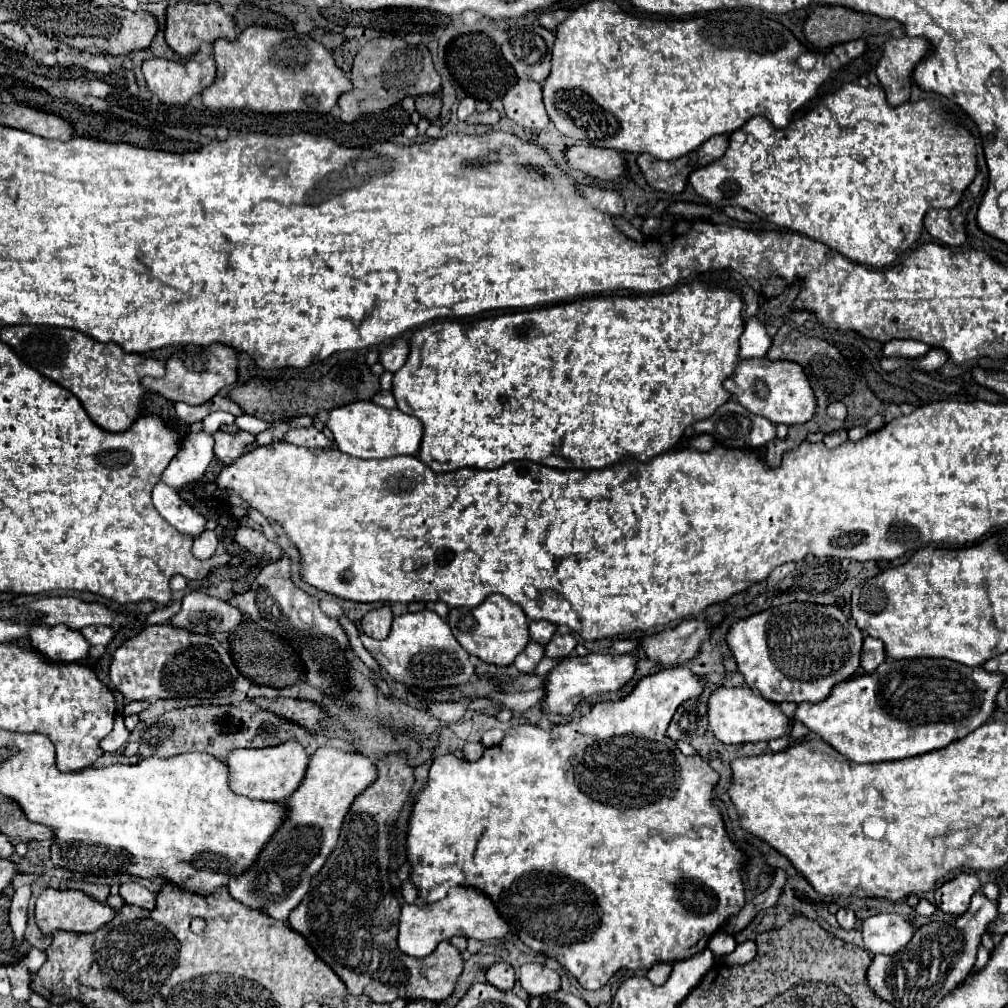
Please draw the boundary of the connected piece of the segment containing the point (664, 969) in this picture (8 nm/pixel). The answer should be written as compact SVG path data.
M656 963L656 965L646 973L646 977L648 977L654 985L664 985L666 979L670 977L670 971L672 971L672 965L668 965L668 963Z

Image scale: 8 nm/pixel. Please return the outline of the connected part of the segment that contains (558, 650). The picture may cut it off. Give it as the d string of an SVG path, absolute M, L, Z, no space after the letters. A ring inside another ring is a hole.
M554 633L554 639L546 645L546 657L562 659L568 657L576 647L576 639L570 633Z

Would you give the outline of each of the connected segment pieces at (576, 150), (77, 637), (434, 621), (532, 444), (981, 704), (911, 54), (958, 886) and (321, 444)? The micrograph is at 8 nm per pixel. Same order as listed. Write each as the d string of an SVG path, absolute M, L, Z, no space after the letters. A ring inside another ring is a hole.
M574 145L566 151L570 167L584 171L602 181L618 181L626 175L626 159L614 149L598 149L594 145Z
M66 625L34 627L28 635L28 643L44 653L52 661L82 661L90 653L90 645L82 639L80 631L70 631Z
M430 609L394 617L392 631L382 641L370 639L362 631L360 631L360 639L362 639L362 645L368 649L368 653L378 661L378 665L390 677L394 677L404 685L414 685L424 689L464 685L474 673L474 665L468 659L470 655L454 639L448 623Z
M702 281L682 283L660 295L598 295L566 305L540 307L532 311L506 313L494 319L442 319L420 327L410 339L410 355L402 369L394 373L392 395L402 413L414 415L422 421L424 433L418 459L436 473L456 471L462 467L498 469L510 461L534 461L554 469L602 469L632 455L650 459L670 451L682 437L684 425L710 417L720 405L730 399L722 381L732 375L738 365L738 339L742 325L742 299L726 289L708 287Z
M886 659L874 673L860 673L838 683L820 703L800 703L794 719L802 721L810 731L828 741L838 753L854 763L880 763L924 755L960 741L996 711L996 697L1006 675L990 673L984 667L968 667L950 659Z
M892 37L884 43L882 59L876 65L876 77L880 79L890 105L896 107L910 99L912 69L928 51L930 43L922 37Z
M960 873L954 879L942 883L936 889L934 897L936 897L938 909L958 917L958 915L964 915L964 911L970 905L972 895L976 895L978 891L982 891L980 879L972 873Z
M300 427L300 429L288 429L282 437L282 441L292 443L292 445L302 445L310 449L324 449L330 447L330 441L326 435L314 427Z

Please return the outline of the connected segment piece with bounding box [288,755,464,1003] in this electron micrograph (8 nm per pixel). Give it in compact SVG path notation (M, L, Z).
M390 755L386 763L376 765L378 781L352 803L336 849L310 881L306 899L290 913L288 921L310 941L318 957L338 973L352 995L366 993L376 1003L390 1003L398 997L442 1001L456 989L464 967L462 953L450 941L442 941L428 957L414 959L398 951L396 943L400 903L388 877L388 831L412 791L414 773L402 755Z

